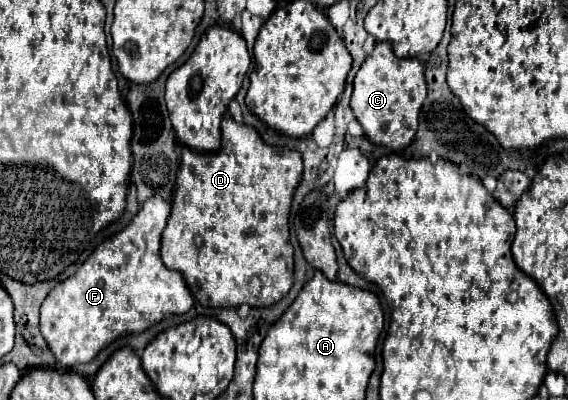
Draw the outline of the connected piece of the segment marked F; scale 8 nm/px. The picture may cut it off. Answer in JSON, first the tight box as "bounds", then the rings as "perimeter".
{"bounds":[39,196,193,368],"perimeter":[[[159,196],[149,198],[129,226],[99,244],[77,274],[55,286],[45,298],[39,328],[61,368],[87,364],[119,336],[141,334],[171,314],[189,312],[193,296],[183,276],[167,270],[159,256],[161,232],[169,212],[169,202]]]}

